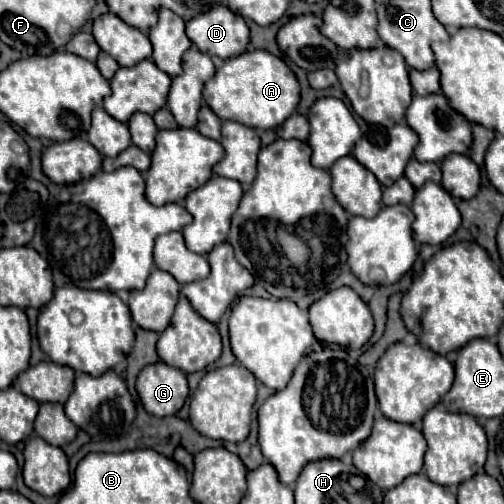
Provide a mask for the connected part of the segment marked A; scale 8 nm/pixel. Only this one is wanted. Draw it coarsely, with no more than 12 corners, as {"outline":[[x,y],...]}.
{"outline":[[266,50],[228,58],[204,86],[220,120],[260,130],[296,110],[294,72]]}

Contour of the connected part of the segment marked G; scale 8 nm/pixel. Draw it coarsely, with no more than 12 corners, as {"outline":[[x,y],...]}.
{"outline":[[148,364],[136,392],[148,414],[178,414],[188,396],[186,374]]}

